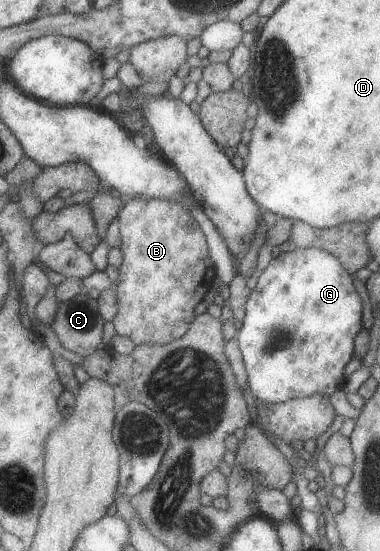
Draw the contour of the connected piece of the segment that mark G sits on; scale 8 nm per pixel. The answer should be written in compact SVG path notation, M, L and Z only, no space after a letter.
M291 247L288 252L282 252L279 256L272 259L270 264L268 264L268 268L260 274L256 288L251 290L244 312L242 328L239 330L236 340L247 371L248 386L256 401L264 402L264 404L284 403L288 400L311 395L333 396L334 393L342 389L345 383L344 368L355 356L354 339L363 330L363 312L362 298L360 298L360 294L356 292L354 280L352 276L346 272L346 268L336 260L336 256L332 256L330 252L314 247Z

